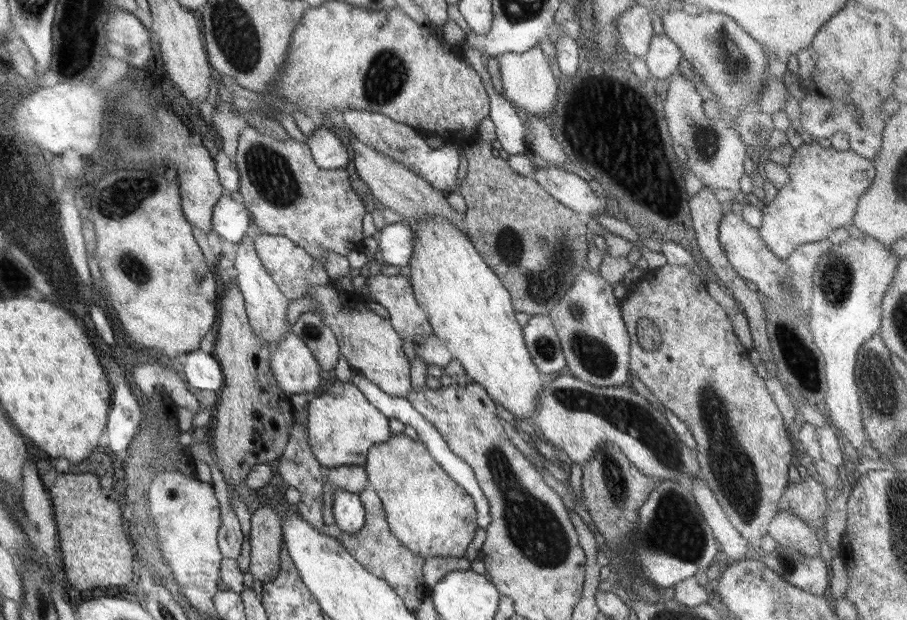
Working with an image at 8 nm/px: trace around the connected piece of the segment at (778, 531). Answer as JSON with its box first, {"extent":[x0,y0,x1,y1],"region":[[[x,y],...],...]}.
{"extent":[767,510,820,557],"region":[[[785,510],[773,515],[767,526],[767,533],[777,545],[791,547],[805,557],[819,555],[820,543],[815,531],[810,529],[799,517]]]}

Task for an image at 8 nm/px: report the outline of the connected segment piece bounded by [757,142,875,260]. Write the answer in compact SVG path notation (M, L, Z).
M816 142L798 144L784 168L789 174L789 181L777 189L773 201L763 207L761 225L757 228L765 247L781 260L786 259L799 245L819 243L827 239L831 230L851 225L857 210L857 199L871 186L875 176L875 166L872 161L851 150L824 149Z

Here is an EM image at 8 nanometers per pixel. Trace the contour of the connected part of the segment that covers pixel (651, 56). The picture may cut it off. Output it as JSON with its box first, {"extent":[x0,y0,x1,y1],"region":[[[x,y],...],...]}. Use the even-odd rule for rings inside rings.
{"extent":[642,34,682,80],"region":[[[663,34],[651,37],[648,50],[642,58],[649,76],[656,80],[670,77],[677,71],[677,64],[682,54],[677,45]]]}

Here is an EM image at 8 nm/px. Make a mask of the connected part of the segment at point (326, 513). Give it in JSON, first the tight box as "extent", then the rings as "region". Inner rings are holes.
{"extent":[321,466,368,524],"region":[[[363,466],[334,467],[324,471],[324,478],[326,482],[321,492],[321,515],[324,524],[335,524],[331,506],[335,489],[358,494],[368,487],[368,481]]]}

